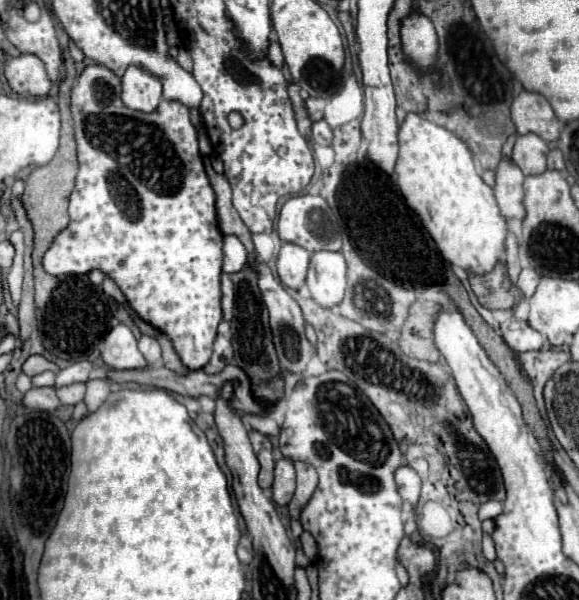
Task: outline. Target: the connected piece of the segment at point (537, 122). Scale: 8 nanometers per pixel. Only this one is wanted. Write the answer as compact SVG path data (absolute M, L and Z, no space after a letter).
M521 91L511 105L511 119L519 135L535 133L545 141L557 141L563 123L555 117L549 101L531 91Z

